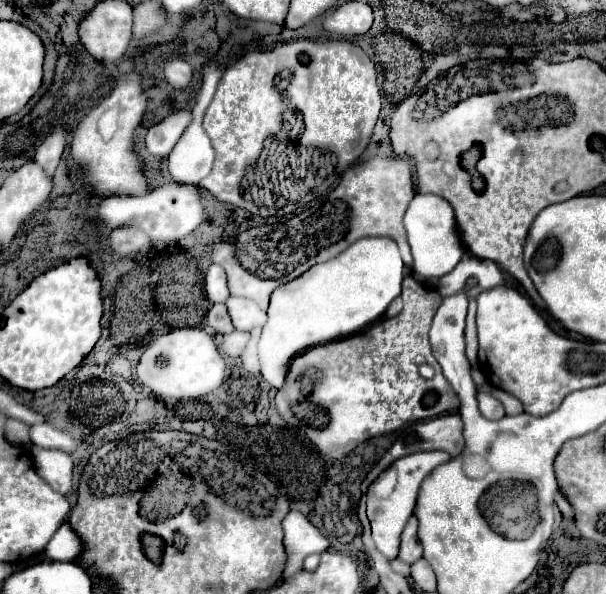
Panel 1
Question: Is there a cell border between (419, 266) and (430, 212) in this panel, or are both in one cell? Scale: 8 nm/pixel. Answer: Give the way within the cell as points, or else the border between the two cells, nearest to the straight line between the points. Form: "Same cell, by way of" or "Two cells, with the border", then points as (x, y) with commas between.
Same cell, by way of (421, 240)

